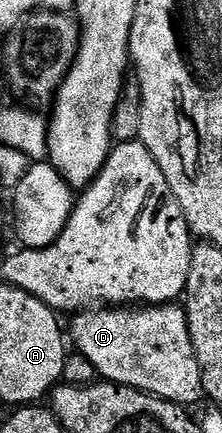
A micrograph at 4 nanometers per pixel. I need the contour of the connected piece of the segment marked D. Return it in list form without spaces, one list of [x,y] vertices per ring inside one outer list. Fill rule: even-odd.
[[[172,302],[169,304],[161,304],[158,306],[115,306],[110,310],[103,310],[107,312],[91,312],[95,310],[83,310],[74,317],[75,320],[69,324],[69,336],[75,339],[74,351],[80,356],[89,358],[89,362],[93,362],[96,373],[108,384],[120,384],[126,388],[136,388],[139,392],[148,392],[151,396],[156,396],[162,400],[168,400],[174,404],[182,404],[184,406],[192,406],[199,399],[204,399],[205,393],[203,391],[203,375],[199,369],[199,363],[195,357],[193,350],[193,338],[189,334],[189,322],[187,321],[187,313],[182,307],[178,308],[178,303]]]

